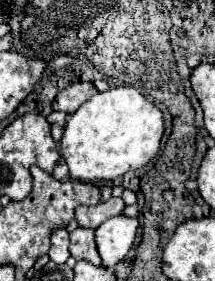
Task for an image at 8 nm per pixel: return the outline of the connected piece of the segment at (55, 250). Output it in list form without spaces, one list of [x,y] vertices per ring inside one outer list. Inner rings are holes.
[[[56,228],[52,232],[52,246],[48,256],[56,264],[64,264],[70,258],[70,232],[66,228]]]

